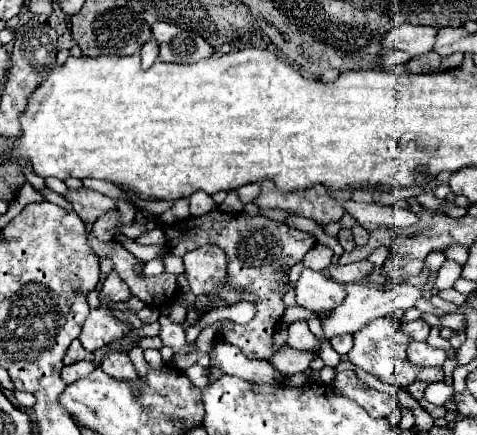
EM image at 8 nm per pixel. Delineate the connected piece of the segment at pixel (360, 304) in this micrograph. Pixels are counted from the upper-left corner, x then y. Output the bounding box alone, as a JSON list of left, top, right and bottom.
[322,280,432,338]

